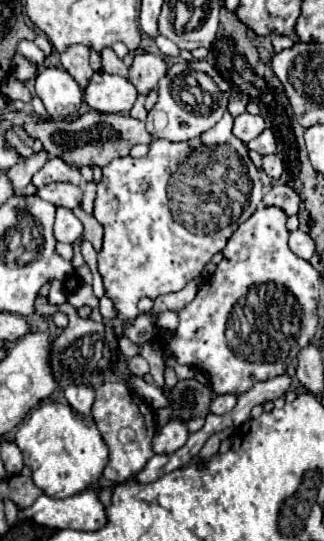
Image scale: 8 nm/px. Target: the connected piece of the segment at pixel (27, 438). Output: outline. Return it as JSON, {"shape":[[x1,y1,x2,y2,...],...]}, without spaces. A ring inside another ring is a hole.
{"shape":[[44,402,34,408,16,432,16,444,24,454,24,464,32,468,32,478,52,498,68,498,90,488,108,462,104,444,92,416,76,414,68,404]]}

